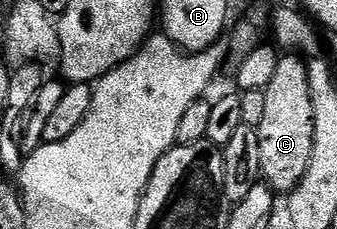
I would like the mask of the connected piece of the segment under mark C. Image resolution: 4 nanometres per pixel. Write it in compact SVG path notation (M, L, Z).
M279 58L276 73L264 91L264 117L258 125L260 137L260 169L267 187L275 193L295 191L298 182L308 173L314 140L312 113L312 75L302 68L298 59Z

